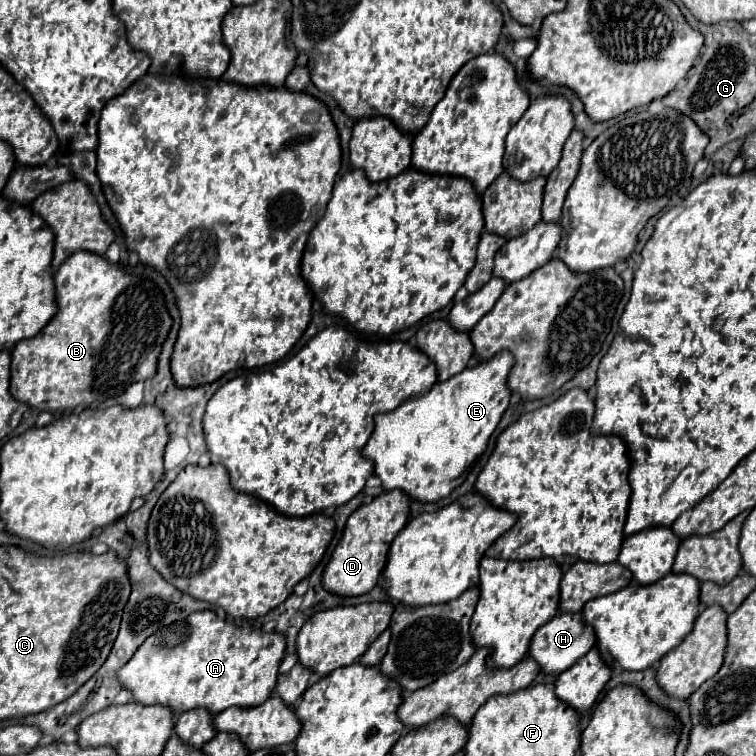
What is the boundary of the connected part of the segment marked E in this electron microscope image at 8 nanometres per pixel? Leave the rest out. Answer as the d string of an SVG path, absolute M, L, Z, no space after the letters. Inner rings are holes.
M499 353L491 361L471 365L455 377L435 383L429 393L409 399L407 405L383 413L361 451L365 459L373 461L381 487L399 489L419 503L435 503L459 487L471 463L487 449L489 437L509 407L511 391L505 383L511 367L511 355Z

